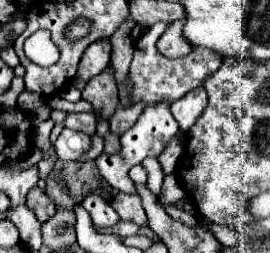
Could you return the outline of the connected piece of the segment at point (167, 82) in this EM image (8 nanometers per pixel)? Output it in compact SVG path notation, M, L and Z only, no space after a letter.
M161 21L151 25L137 41L135 41L135 49L133 49L133 61L129 67L129 81L131 81L131 89L129 89L129 105L135 103L145 103L145 107L157 105L157 103L173 103L177 99L181 99L187 91L201 87L201 83L219 69L223 57L219 57L219 53L211 51L211 49L193 49L189 55L179 57L179 59L167 59L161 57L161 53L157 51L155 43L159 41L159 37L165 33L169 23Z

